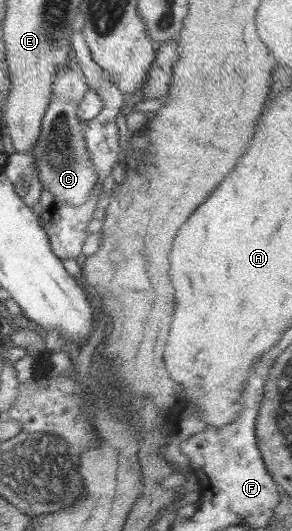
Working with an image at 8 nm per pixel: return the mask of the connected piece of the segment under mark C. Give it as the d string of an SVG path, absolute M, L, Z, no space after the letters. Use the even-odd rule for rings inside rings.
M67 65L59 67L53 79L53 95L41 122L41 132L31 148L35 161L35 171L42 188L49 191L57 202L84 205L90 199L98 183L97 170L89 158L85 146L84 130L86 122L77 116L81 100L89 89L81 71Z

